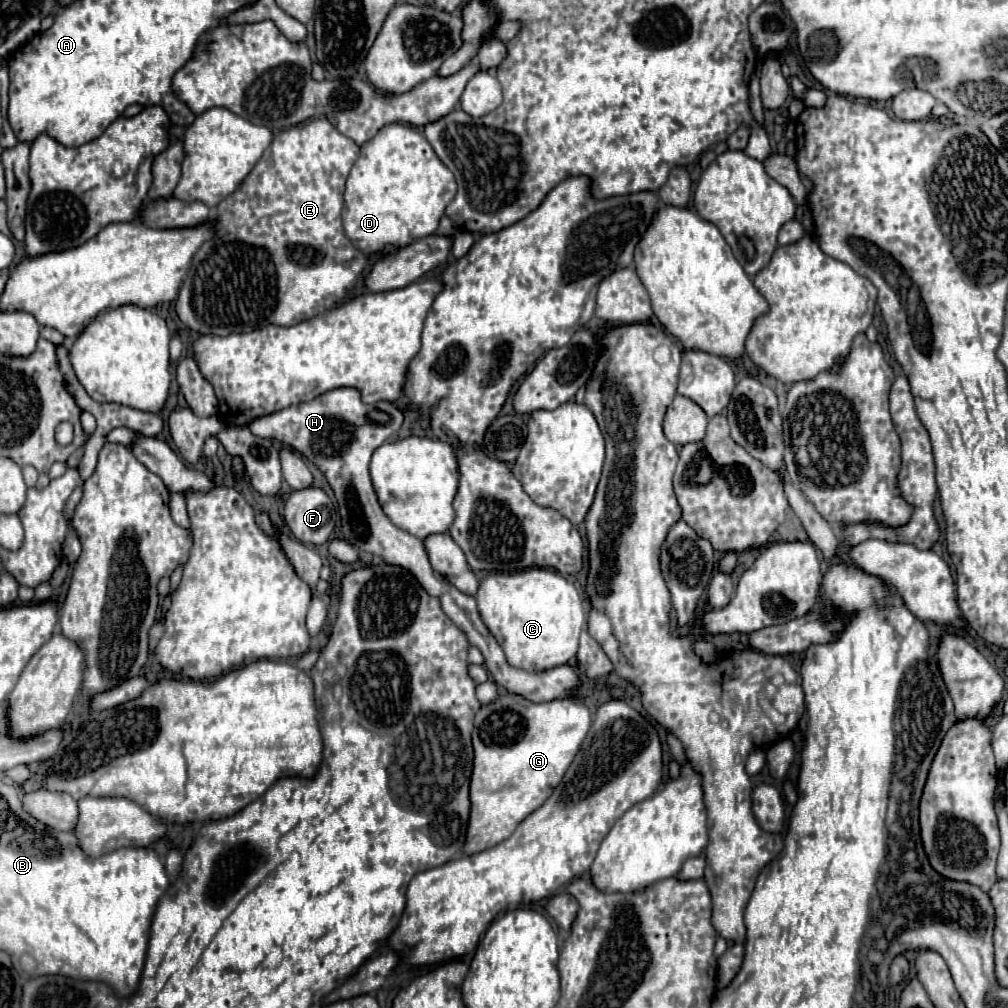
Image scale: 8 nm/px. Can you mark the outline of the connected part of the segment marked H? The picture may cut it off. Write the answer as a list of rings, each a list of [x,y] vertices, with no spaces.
[[[337,388],[317,396],[311,402],[295,404],[281,412],[261,416],[249,424],[249,430],[255,436],[277,440],[285,446],[291,446],[323,472],[329,486],[333,488],[339,506],[345,540],[363,552],[381,556],[387,564],[397,564],[405,568],[409,574],[417,578],[417,582],[425,588],[425,592],[439,598],[443,612],[453,620],[453,624],[457,624],[457,628],[461,628],[461,632],[465,632],[467,640],[481,650],[485,658],[485,668],[489,670],[489,676],[495,680],[495,684],[531,702],[549,702],[567,696],[569,692],[573,692],[573,688],[579,682],[577,670],[573,666],[557,666],[545,672],[527,672],[509,666],[501,646],[491,636],[491,632],[487,630],[487,626],[483,624],[477,612],[475,596],[463,594],[453,584],[449,584],[447,578],[435,572],[429,564],[423,542],[411,536],[409,532],[397,528],[395,524],[391,524],[391,520],[381,510],[381,504],[375,496],[371,476],[369,476],[369,460],[373,450],[379,448],[383,442],[387,442],[391,436],[395,436],[401,424],[403,424],[403,412],[395,404],[391,402],[363,404],[359,390]]]

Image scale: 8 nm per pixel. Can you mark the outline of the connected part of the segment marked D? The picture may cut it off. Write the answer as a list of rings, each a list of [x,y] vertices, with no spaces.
[[[387,124],[371,140],[361,144],[361,156],[347,178],[343,208],[345,234],[367,256],[381,252],[387,244],[403,248],[437,230],[455,192],[453,174],[441,164],[425,136],[411,126]]]

